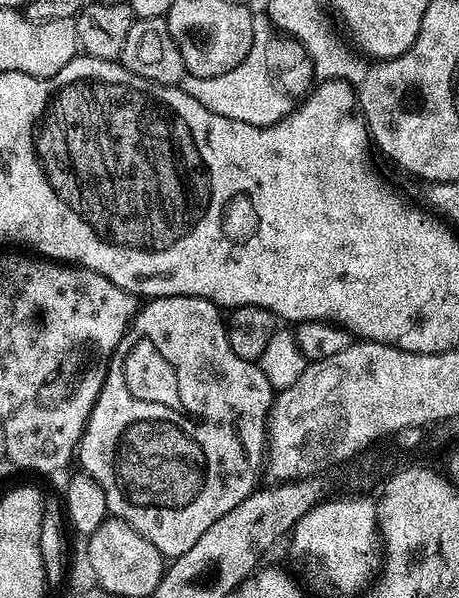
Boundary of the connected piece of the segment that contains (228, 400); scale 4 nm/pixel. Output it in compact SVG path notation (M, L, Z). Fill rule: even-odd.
M165 296L165 297L164 297L164 298L153 298L153 299L150 299L150 300L147 300L147 301L144 301L144 302L143 302L143 303L142 303L142 305L140 305L140 307L139 307L139 309L138 309L138 311L137 311L137 313L136 313L136 315L135 315L135 317L134 317L134 318L132 318L132 320L131 320L131 324L130 324L130 326L128 326L128 327L127 327L127 330L126 330L126 332L124 332L124 333L123 333L123 338L122 338L122 339L121 339L121 340L120 340L120 342L119 342L119 343L118 343L118 344L117 344L117 348L116 348L116 349L115 349L115 351L114 351L114 352L113 352L113 356L112 356L112 357L111 357L111 362L110 362L110 364L108 364L108 366L107 366L107 375L106 375L106 376L105 376L105 382L104 382L104 384L103 384L103 387L102 387L102 388L101 388L101 392L100 392L100 393L99 393L99 395L98 395L98 396L97 396L97 400L96 400L96 401L95 401L95 403L94 403L94 404L93 404L93 408L92 408L92 409L91 409L91 415L90 415L90 416L89 416L89 420L88 420L88 421L87 421L87 423L86 423L86 424L85 424L85 432L84 432L84 433L83 433L83 435L82 435L82 436L81 436L81 440L80 440L80 441L79 441L79 449L78 449L78 451L77 451L77 466L78 466L78 462L79 462L79 466L78 466L78 469L79 469L79 470L80 470L80 471L82 471L82 473L84 473L84 474L87 474L87 475L89 475L89 477L91 477L91 478L96 478L96 479L97 479L97 480L98 480L98 482L99 482L99 483L100 483L100 484L101 484L101 488L102 488L102 489L103 489L103 491L104 491L104 492L105 492L105 500L106 500L106 501L107 501L107 513L108 513L108 515L110 515L110 517L112 517L112 518L119 518L119 519L120 519L120 520L121 520L121 521L122 521L122 522L128 522L128 523L129 523L129 525L130 525L130 526L132 526L132 528L133 528L133 529L135 529L135 530L136 530L136 531L137 531L137 532L141 532L141 536L145 536L145 537L146 537L146 538L147 538L147 539L148 539L148 540L149 540L149 544L153 544L153 545L154 545L154 546L156 546L156 547L157 547L157 548L158 548L158 549L159 549L159 551L160 551L160 552L162 552L162 554L163 554L163 556L164 556L164 559L167 559L167 560L174 560L174 559L176 559L176 558L180 558L180 557L181 557L181 556L182 556L182 554L184 554L184 553L185 553L185 552L189 552L189 548L193 548L193 544L197 544L197 540L201 540L201 536L205 536L205 531L206 531L206 530L207 530L207 529L208 529L208 528L209 528L209 527L211 527L211 526L212 526L212 525L213 525L213 524L217 524L217 520L221 520L221 516L225 516L225 512L233 512L233 508L237 508L237 504L241 504L241 500L245 500L245 499L246 499L246 498L247 498L247 497L249 497L249 496L250 496L250 494L252 494L252 493L253 493L253 491L255 491L255 489L257 489L257 487L258 487L258 486L259 486L259 485L260 485L260 482L259 482L259 474L260 474L260 478L261 478L261 471L262 471L262 470L263 470L263 469L264 469L264 466L265 466L265 455L266 455L266 453L267 453L267 428L266 428L266 424L267 424L267 418L268 418L268 417L269 417L269 416L270 416L270 415L271 415L271 404L272 404L272 402L274 402L274 401L275 401L275 395L276 395L276 391L275 391L275 390L274 390L274 389L273 389L273 387L271 387L271 385L270 385L270 384L269 384L269 380L265 380L265 372L261 372L261 368L260 368L260 367L259 367L259 366L258 366L258 364L256 364L256 363L253 363L253 362L246 362L246 361L245 361L245 360L241 360L241 356L237 356L237 352L233 352L233 348L229 348L229 340L228 340L228 339L227 339L227 323L226 323L226 321L225 321L225 314L224 314L224 311L223 311L223 310L222 310L222 309L220 309L220 307L217 307L217 306L214 306L214 305L213 305L213 304L212 304L212 303L211 303L211 302L210 302L210 301L209 301L209 300L205 300L205 299L204 299L204 298L198 298L198 297L197 297L197 296Z

